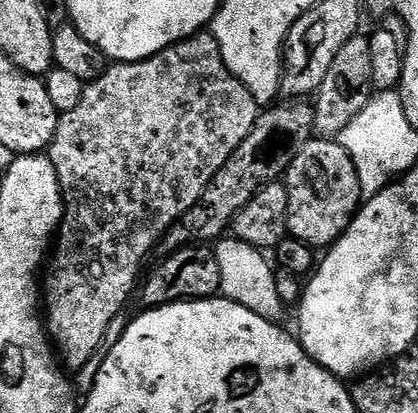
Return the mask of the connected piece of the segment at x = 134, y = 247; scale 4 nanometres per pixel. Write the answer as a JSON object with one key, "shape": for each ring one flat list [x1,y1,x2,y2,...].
{"shape":[[200,31,171,45,168,49,147,57,144,61,121,61,108,64,101,79,84,84,81,103,77,103,73,111,60,116,57,135,51,144,49,156,59,176,59,185,63,189,65,212,63,221,59,225,57,240,53,245,53,256,49,261,51,274,48,275,47,281,45,277,45,324,51,344,68,370,81,370,101,347,109,323,128,308,127,300,130,299,134,289,136,292,137,282,140,280,139,268,142,267,143,260,150,255,151,248,154,245,156,248,162,242,164,233,202,199,213,175,217,175,217,171,225,167,229,155,233,155,233,151,237,151,237,147,245,143,245,135,253,131,260,112,261,106,253,99,249,87,245,87,245,83,241,83,241,79,237,79,233,71,229,71,229,67,225,67,225,59,221,55,221,47,217,43,215,34,210,31]]}

